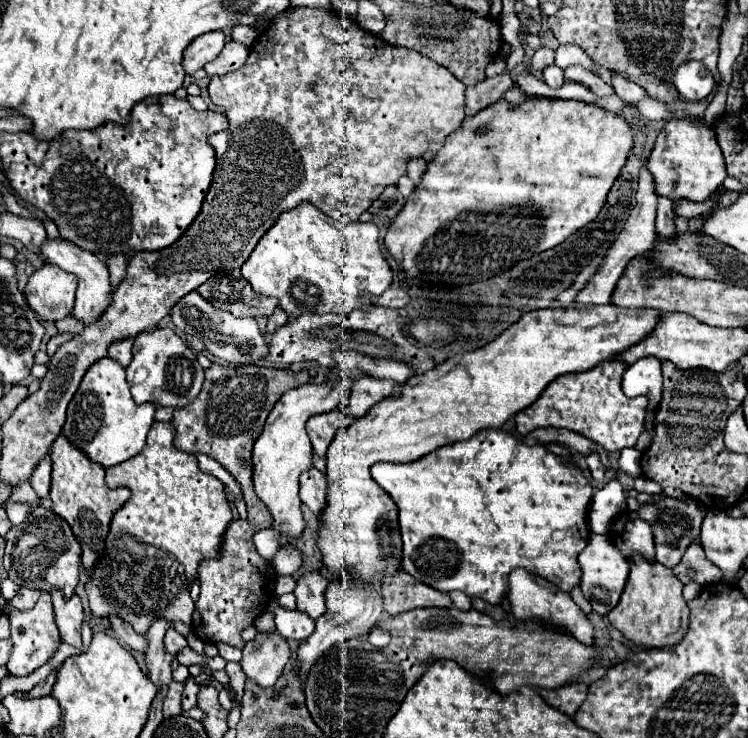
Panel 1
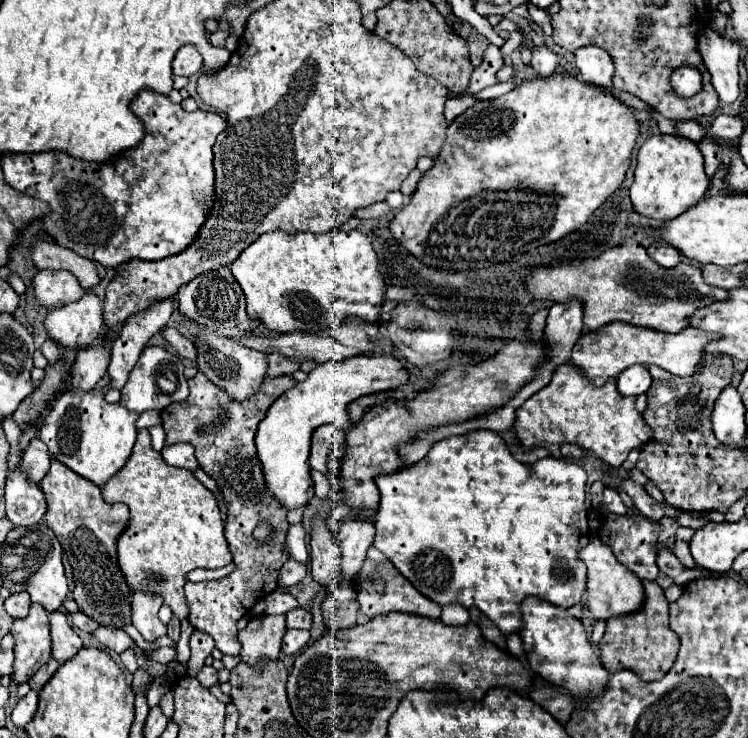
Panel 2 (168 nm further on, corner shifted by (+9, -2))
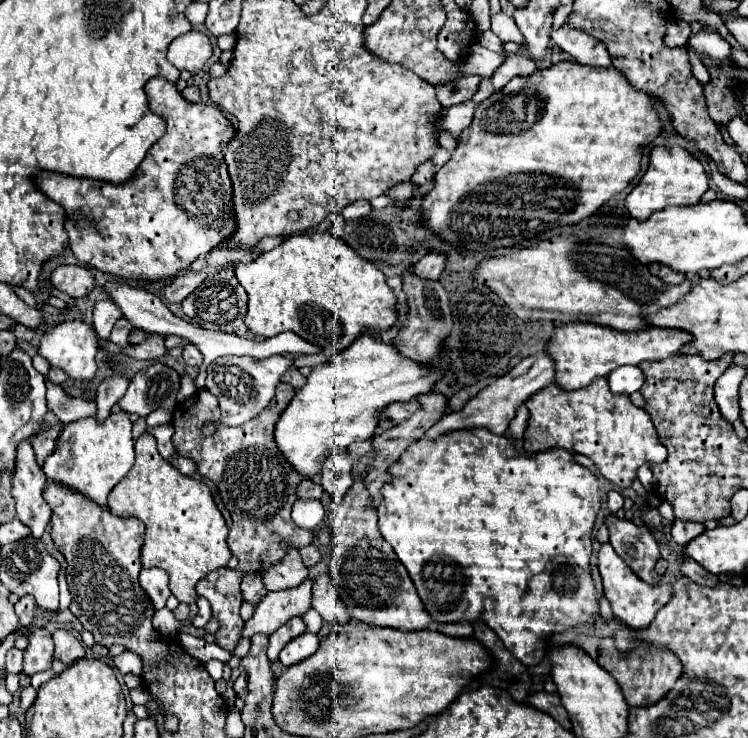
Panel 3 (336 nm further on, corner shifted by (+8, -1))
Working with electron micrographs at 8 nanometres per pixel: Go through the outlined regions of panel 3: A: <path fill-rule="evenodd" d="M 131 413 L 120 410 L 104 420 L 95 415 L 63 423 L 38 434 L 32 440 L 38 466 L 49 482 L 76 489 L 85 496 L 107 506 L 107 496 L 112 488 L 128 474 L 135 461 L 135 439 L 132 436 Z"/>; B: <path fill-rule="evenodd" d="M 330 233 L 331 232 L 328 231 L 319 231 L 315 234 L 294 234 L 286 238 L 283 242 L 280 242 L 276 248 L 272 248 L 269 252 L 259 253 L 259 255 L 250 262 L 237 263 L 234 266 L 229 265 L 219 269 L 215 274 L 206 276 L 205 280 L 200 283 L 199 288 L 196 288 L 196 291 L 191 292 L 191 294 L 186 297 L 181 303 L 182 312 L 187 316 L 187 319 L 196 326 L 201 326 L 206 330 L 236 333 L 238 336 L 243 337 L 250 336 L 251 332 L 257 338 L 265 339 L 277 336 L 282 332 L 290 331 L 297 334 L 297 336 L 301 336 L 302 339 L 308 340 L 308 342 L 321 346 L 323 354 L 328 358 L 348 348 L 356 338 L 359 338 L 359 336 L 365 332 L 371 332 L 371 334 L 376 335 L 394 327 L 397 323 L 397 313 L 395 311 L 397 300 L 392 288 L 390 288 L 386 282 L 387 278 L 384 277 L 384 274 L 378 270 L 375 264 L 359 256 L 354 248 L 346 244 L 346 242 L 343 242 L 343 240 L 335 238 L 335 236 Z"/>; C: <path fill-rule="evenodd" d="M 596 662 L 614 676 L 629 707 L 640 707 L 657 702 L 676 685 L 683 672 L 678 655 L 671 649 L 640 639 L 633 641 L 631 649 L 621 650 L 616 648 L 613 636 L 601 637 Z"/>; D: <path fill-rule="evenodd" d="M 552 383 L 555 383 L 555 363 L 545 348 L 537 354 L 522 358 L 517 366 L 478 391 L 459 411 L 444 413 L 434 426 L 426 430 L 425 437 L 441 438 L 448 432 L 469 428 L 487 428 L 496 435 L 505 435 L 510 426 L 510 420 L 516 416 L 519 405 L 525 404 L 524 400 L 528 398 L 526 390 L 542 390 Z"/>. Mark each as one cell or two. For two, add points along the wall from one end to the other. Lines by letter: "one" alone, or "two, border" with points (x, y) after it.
A: two, border (63, 425), (55, 438), (52, 450), (43, 461), (42, 468)
B: two, border (234, 266), (234, 276), (246, 292), (247, 302), (244, 312), (244, 323), (250, 331)
C: one
D: one

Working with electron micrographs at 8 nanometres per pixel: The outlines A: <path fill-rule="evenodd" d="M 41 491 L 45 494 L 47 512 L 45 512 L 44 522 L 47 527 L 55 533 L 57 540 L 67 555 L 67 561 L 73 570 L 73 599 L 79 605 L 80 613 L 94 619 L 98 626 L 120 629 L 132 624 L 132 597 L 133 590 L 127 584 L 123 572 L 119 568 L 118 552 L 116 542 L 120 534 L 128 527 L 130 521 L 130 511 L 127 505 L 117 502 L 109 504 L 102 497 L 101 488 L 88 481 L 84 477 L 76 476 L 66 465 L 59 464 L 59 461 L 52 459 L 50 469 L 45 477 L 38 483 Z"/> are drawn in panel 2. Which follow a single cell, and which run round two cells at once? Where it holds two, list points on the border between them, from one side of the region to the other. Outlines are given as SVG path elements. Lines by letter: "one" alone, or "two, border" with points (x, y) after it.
A: one

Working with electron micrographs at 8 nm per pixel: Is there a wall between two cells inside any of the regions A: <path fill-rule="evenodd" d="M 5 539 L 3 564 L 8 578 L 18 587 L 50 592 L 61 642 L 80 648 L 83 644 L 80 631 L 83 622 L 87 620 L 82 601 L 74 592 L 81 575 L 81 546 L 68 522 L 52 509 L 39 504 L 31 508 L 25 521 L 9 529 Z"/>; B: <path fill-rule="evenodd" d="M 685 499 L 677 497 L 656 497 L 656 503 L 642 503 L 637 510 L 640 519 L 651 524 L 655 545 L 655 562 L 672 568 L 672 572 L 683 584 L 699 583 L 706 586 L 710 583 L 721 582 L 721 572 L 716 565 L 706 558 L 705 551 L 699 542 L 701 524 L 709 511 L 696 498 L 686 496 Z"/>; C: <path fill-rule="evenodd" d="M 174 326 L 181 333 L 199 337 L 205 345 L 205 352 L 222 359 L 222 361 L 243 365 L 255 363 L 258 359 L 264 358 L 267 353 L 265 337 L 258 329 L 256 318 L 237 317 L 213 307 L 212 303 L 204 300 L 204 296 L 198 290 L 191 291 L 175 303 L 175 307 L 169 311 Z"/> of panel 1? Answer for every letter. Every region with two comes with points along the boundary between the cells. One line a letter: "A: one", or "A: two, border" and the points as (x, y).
A: two, border (48, 591), (56, 587), (66, 598), (74, 594)
B: two, border (697, 541), (694, 541), (684, 551), (680, 560), (673, 568)
C: one

